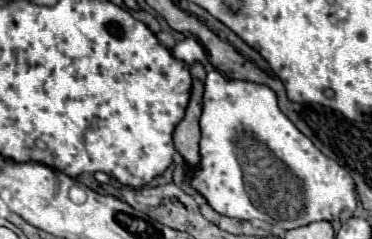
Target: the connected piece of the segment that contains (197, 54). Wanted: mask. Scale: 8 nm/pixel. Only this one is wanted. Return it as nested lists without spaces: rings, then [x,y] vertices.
[[[185,38],[181,40],[175,48],[173,48],[173,54],[175,58],[187,62],[187,64],[193,64],[193,62],[205,62],[205,52],[203,48],[199,48],[199,44],[191,38]]]

